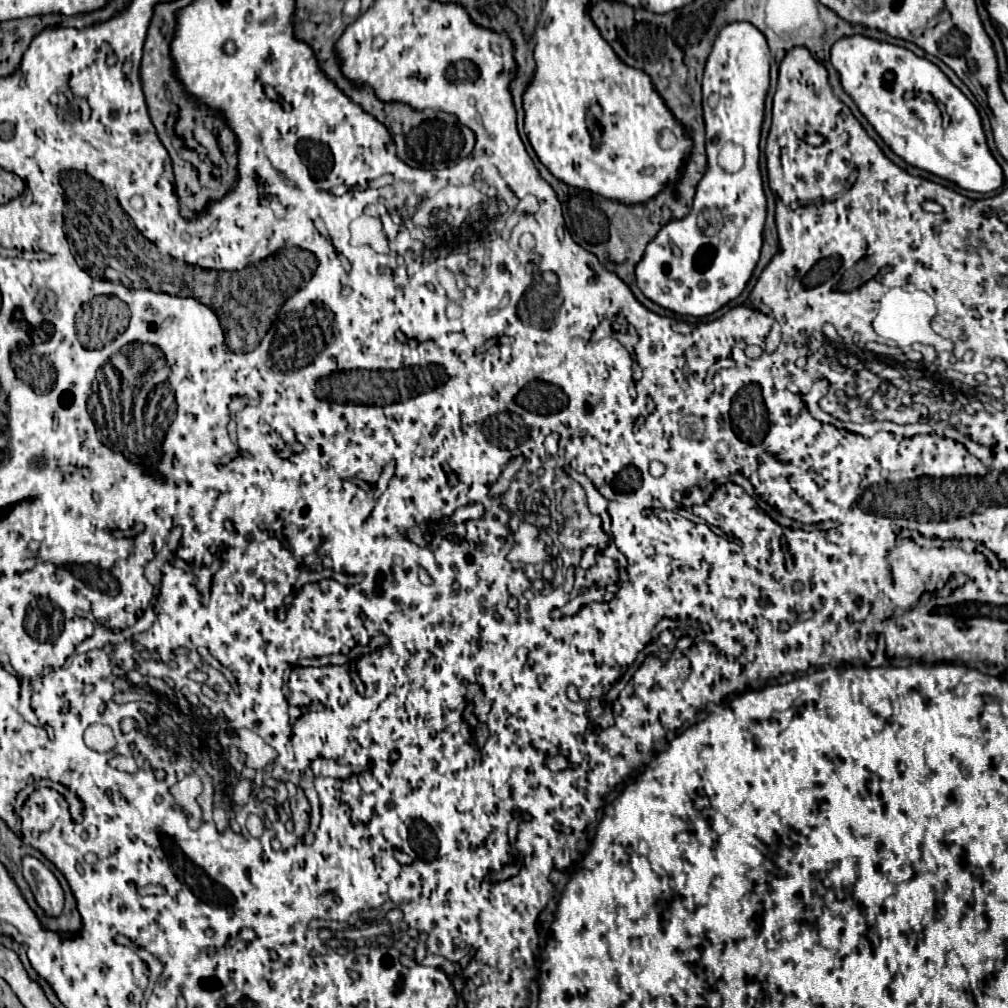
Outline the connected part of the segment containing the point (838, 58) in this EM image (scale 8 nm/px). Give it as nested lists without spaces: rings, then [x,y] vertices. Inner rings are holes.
[[[851,36],[833,44],[831,64],[839,72],[843,90],[853,98],[861,114],[869,120],[883,142],[907,164],[945,178],[965,190],[991,192],[1003,184],[1001,166],[987,148],[977,108],[933,62],[919,58],[901,46],[877,42],[865,36]],[[889,72],[893,74],[891,82],[885,80],[885,74]],[[917,92],[931,94],[933,100],[945,104],[951,116],[949,128],[941,128],[941,112],[937,104],[915,98],[913,94]]]

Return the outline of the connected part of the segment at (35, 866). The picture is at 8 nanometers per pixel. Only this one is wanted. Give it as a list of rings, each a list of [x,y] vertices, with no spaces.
[[[25,856],[23,858],[23,876],[35,894],[37,904],[49,914],[57,916],[63,908],[63,890],[53,876],[53,872],[37,858]]]

